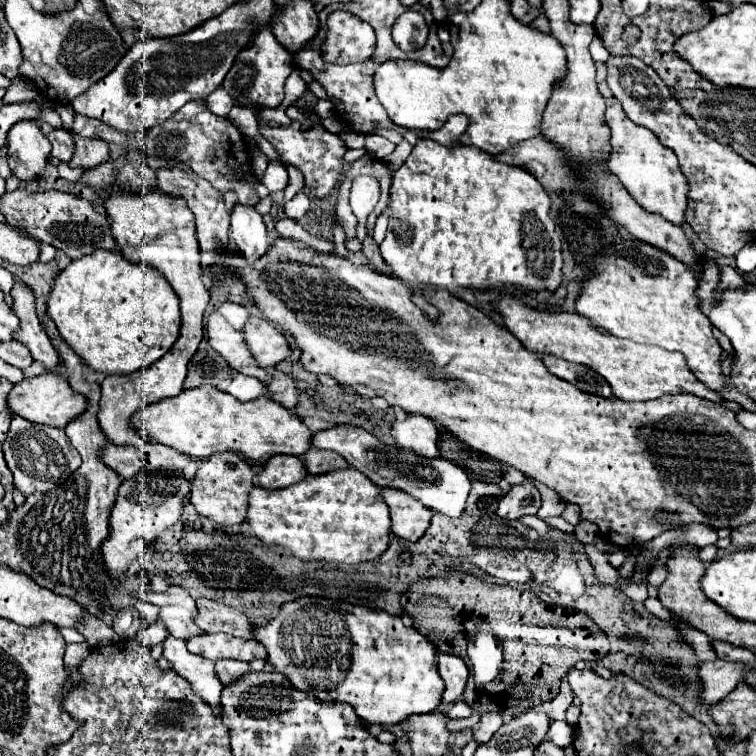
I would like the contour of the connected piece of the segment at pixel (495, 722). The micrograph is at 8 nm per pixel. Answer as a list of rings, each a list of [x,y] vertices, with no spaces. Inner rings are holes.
[[[500,712],[482,714],[482,716],[480,716],[480,722],[472,728],[474,738],[476,738],[480,744],[488,742],[488,740],[494,736],[494,732],[496,732],[502,724],[504,724],[504,720],[502,720],[502,714],[500,714]]]

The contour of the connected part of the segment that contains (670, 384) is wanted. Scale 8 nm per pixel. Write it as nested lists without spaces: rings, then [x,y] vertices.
[[[504,294],[494,300],[494,310],[502,316],[506,328],[528,350],[538,354],[556,354],[568,362],[590,366],[600,376],[604,376],[604,380],[612,386],[614,396],[620,400],[654,400],[668,392],[690,392],[712,402],[722,400],[718,392],[706,388],[702,382],[696,382],[696,376],[688,370],[682,354],[662,350],[660,346],[648,346],[626,338],[616,338],[606,330],[600,330],[600,326],[596,326],[590,318],[574,312],[548,312],[530,308],[512,294]]]

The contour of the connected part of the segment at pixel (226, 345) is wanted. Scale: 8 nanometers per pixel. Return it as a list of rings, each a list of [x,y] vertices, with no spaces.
[[[212,312],[206,322],[206,334],[208,334],[208,344],[224,356],[224,360],[234,366],[238,372],[246,376],[254,376],[258,380],[266,378],[266,370],[256,366],[250,350],[244,346],[244,336],[242,332],[234,330],[222,316],[220,312]]]

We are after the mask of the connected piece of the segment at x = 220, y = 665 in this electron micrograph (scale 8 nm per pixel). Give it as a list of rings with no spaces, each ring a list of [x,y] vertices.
[[[232,658],[216,660],[214,668],[216,668],[216,674],[222,680],[222,684],[234,682],[234,678],[240,678],[240,676],[252,672],[252,664],[250,662],[240,662],[240,660],[232,660]]]

